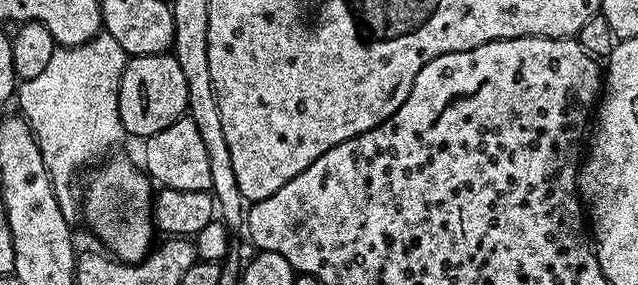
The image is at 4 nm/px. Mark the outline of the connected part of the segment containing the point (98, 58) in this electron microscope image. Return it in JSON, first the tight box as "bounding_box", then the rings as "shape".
{"bounding_box":[16,31,128,194],"shape":[[[105,31],[79,45],[64,45],[52,51],[52,59],[36,79],[21,82],[16,105],[26,118],[40,149],[40,155],[59,194],[66,193],[78,172],[89,161],[105,155],[127,136],[120,119],[118,92],[128,55]]]}

